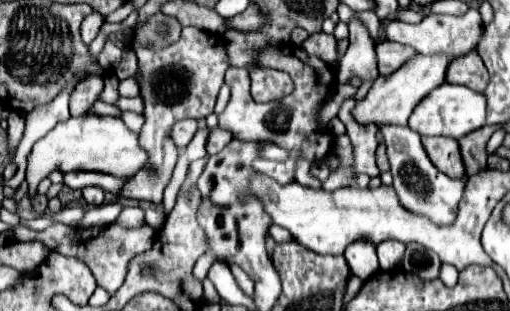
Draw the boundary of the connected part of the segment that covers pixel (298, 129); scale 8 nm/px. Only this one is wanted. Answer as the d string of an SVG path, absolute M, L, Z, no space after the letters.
M293 44L261 50L255 66L257 68L269 66L275 70L289 72L295 82L295 90L277 102L259 104L249 94L249 84L251 84L249 72L251 72L253 64L245 66L245 68L229 68L225 74L225 84L229 84L229 88L231 88L231 98L225 106L225 110L219 114L219 124L223 128L231 130L237 140L267 140L267 142L273 142L281 148L287 148L291 152L291 158L287 162L275 164L269 160L259 160L257 172L271 176L279 184L289 184L295 180L297 156L303 156L309 162L317 162L317 160L323 160L331 152L333 136L327 132L317 132L319 130L317 112L319 112L321 104L325 102L325 98L331 94L335 78L333 78L331 68L323 60L317 60L313 56L305 56L305 50L299 46L293 46Z

